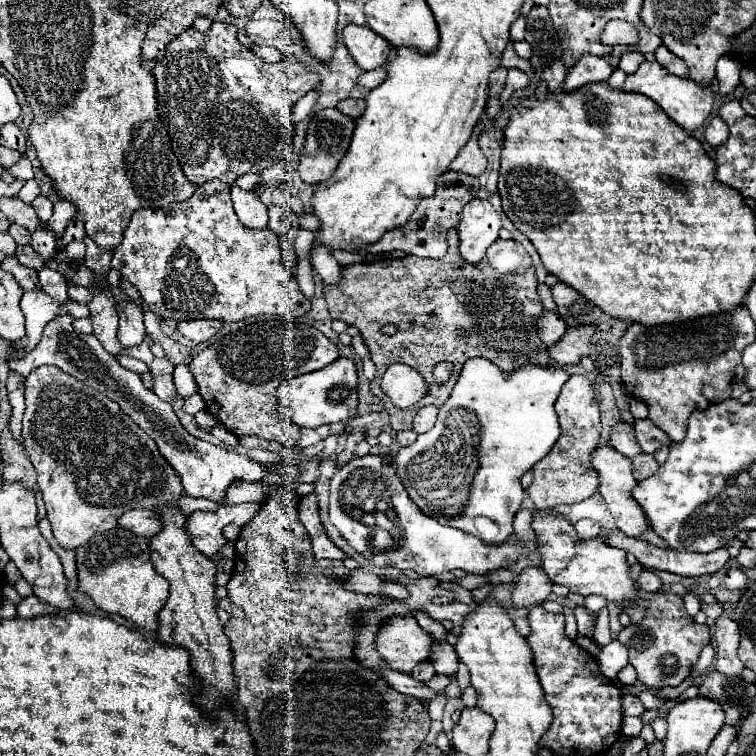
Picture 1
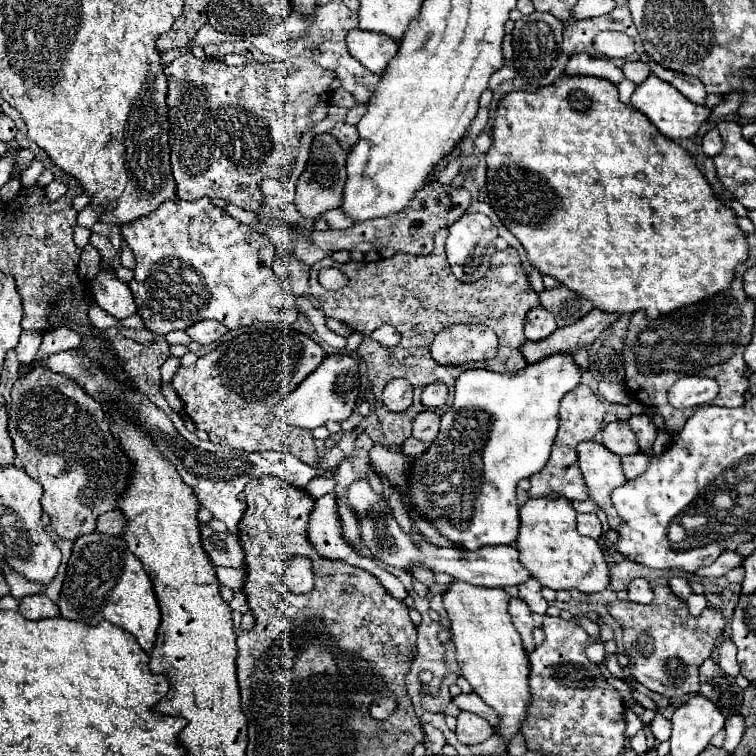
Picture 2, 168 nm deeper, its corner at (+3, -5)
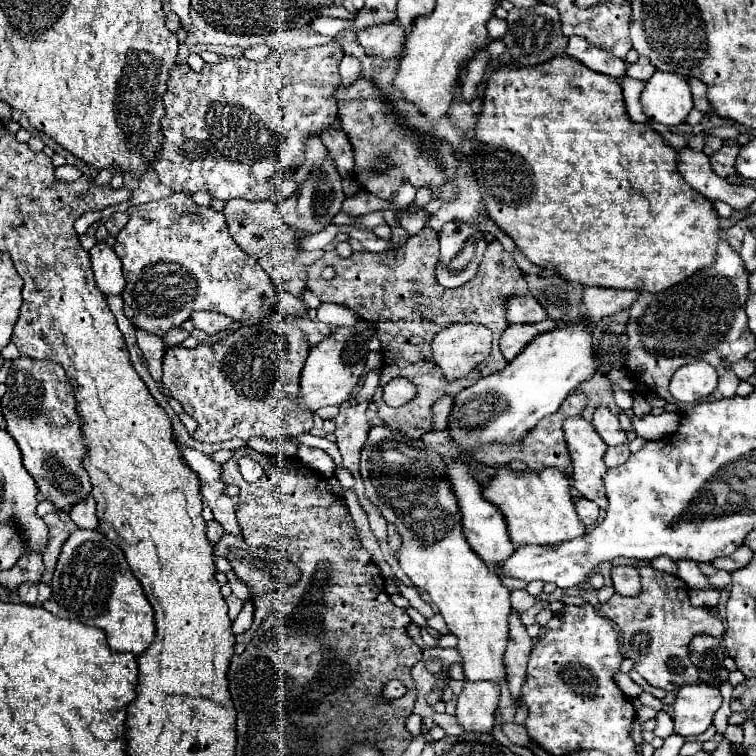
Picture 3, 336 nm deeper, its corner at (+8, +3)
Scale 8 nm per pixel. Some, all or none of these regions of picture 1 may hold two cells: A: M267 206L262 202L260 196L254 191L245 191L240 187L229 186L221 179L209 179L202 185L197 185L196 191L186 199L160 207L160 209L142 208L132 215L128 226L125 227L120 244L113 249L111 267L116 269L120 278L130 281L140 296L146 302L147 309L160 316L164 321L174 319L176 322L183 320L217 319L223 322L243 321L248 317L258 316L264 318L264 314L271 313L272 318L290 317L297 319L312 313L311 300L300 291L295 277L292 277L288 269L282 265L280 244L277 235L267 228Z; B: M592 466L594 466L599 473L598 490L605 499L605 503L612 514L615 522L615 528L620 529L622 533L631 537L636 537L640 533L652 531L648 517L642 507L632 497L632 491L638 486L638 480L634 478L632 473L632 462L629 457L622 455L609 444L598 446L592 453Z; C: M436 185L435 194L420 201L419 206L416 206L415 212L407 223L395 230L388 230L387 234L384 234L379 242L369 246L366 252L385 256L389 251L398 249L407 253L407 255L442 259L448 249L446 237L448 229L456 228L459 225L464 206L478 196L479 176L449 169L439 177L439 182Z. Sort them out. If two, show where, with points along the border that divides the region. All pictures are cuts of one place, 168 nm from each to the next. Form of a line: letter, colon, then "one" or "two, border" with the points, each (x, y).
A: two, border (231, 186), (229, 188), (229, 195), (236, 218), (248, 229), (259, 230), (266, 228)
B: one
C: one

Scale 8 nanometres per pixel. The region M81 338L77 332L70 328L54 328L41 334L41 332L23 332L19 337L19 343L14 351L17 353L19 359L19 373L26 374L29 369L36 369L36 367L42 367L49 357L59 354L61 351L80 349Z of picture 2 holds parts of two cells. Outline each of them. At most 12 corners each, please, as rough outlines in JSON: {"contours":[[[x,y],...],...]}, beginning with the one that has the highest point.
{"contours":[[[70,328],[43,334],[39,350],[19,373],[42,367],[61,351],[80,349],[81,338]],[[23,332],[14,351],[20,364],[35,358],[41,332]]]}

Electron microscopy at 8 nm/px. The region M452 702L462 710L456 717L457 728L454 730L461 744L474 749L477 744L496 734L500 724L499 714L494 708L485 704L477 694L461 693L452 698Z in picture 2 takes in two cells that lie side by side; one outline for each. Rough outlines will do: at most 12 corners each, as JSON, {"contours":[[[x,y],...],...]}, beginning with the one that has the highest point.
{"contours":[[[473,692],[458,694],[452,702],[462,711],[471,711],[495,729],[500,717]],[[461,711],[454,733],[473,749],[496,734],[474,712]]]}

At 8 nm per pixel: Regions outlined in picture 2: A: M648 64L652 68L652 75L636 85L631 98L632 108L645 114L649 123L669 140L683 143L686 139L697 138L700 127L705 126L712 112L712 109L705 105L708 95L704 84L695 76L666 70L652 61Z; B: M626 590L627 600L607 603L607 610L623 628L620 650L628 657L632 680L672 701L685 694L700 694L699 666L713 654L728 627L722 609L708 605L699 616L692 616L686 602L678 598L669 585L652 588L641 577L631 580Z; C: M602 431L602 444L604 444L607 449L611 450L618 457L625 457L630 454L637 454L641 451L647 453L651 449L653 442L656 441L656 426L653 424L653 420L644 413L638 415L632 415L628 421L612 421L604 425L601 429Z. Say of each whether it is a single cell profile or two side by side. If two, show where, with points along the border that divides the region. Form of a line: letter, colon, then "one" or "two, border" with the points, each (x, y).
A: two, border (652, 75), (656, 75), (670, 83), (693, 102), (705, 106)
B: two, border (652, 588), (653, 597), (650, 602), (627, 600)
C: two, border (628, 421), (628, 426), (635, 434), (640, 450)

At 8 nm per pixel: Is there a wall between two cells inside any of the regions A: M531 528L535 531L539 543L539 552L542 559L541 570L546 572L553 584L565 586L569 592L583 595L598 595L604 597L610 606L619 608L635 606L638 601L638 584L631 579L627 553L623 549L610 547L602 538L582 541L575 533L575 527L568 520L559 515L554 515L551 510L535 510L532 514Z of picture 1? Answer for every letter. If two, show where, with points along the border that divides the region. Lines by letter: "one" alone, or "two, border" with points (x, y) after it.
A: one

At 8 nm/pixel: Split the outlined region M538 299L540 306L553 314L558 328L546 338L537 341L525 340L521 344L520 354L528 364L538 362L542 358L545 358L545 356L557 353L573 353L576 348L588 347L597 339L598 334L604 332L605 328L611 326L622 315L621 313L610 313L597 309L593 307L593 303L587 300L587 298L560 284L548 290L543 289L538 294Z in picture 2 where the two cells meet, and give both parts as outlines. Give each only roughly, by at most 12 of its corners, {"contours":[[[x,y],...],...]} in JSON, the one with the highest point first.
{"contours":[[[564,285],[538,294],[558,327],[570,326],[593,303]],[[593,307],[588,315],[558,327],[541,340],[525,340],[528,364],[588,347],[620,318]]]}

